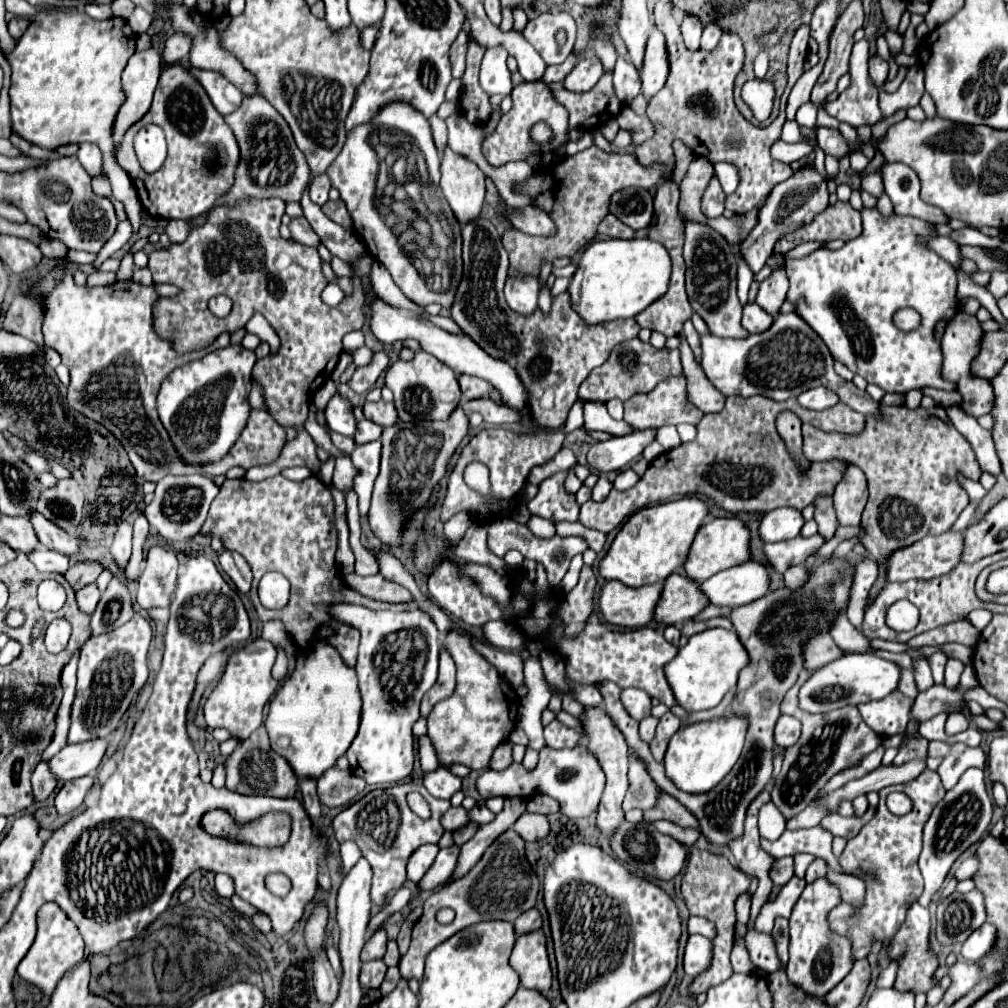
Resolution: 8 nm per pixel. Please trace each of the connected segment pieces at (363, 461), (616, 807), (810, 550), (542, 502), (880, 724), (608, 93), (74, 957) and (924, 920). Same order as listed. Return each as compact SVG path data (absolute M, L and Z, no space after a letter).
M376 440L368 443L368 446L356 446L356 450L352 452L352 462L358 470L354 476L354 488L358 494L360 518L366 518L370 508L370 494L372 484L376 480L376 472L380 468L381 449L381 440Z
M584 708L580 722L584 726L584 736L586 736L586 748L590 754L596 756L600 768L604 770L606 776L606 786L602 792L602 800L598 806L598 828L604 836L612 834L612 828L618 828L624 822L624 812L622 812L622 800L628 790L628 744L612 718L602 710L602 708Z
M814 534L810 538L802 538L796 536L792 540L784 540L784 542L774 542L774 544L764 544L764 554L768 564L784 574L790 566L798 566L804 564L808 556L812 556L822 544L824 544L824 536Z
M558 472L546 478L538 486L538 494L526 504L526 508L532 514L550 520L552 524L560 520L578 520L580 506L576 504L576 498L564 490L562 486L564 478L566 478L566 472Z
M894 690L884 700L872 700L866 704L860 704L860 714L864 722L876 730L880 736L894 736L902 734L906 730L906 724L910 720L914 700L904 696L900 690Z
M605 71L598 84L584 94L566 92L560 82L550 83L552 96L560 100L560 104L568 110L570 122L568 130L596 130L600 122L608 118L616 118L622 110L622 102L618 100L614 86L612 86L612 71Z
M44 904L44 908L40 910L36 940L28 950L28 954L22 958L22 962L18 964L18 976L36 984L44 994L52 994L56 982L64 976L64 972L76 966L84 958L82 948L84 942L76 924L72 924L72 920L56 904Z
M912 902L910 908L908 908L908 914L906 914L906 920L902 922L900 930L896 932L896 936L892 938L892 944L888 946L890 958L902 956L898 978L896 978L896 984L894 984L896 990L902 990L902 992L904 990L912 990L912 992L918 994L918 992L928 992L934 986L940 986L940 988L948 988L950 986L950 978L940 980L940 984L932 982L934 970L938 968L938 958L936 958L936 954L928 946L928 934L930 934L930 914L928 914L928 908L922 908L918 902Z

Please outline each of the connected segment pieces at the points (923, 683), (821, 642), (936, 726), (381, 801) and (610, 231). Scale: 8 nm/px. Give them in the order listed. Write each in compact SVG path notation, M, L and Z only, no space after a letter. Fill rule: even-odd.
M922 656L922 658L912 658L912 664L914 664L914 678L916 678L918 692L928 690L928 688L934 684L928 658L924 658L924 656Z
M820 634L820 636L812 636L804 642L802 656L804 656L804 668L808 672L812 672L812 670L840 658L842 650L834 644L830 634Z
M942 712L942 714L936 714L934 718L926 720L920 724L920 734L926 738L926 740L948 740L948 736L944 734L944 724L946 724L946 718L948 714Z
M398 784L386 790L374 790L368 792L364 798L358 802L350 804L344 808L336 818L334 818L334 834L338 842L344 840L354 840L358 848L362 850L362 856L370 862L374 870L374 880L372 880L372 902L374 904L384 904L386 894L392 890L402 888L406 881L406 864L412 852L422 846L422 844L436 844L440 836L444 834L444 828L440 824L440 816L450 808L450 800L436 800L434 796L428 796L428 790L418 784ZM408 792L422 792L428 802L432 802L434 810L434 832L432 824L428 820L418 818L406 804L406 794Z
M608 214L602 222L600 222L600 234L608 236L608 238L634 238L634 230L628 228L626 224L622 224L616 216Z

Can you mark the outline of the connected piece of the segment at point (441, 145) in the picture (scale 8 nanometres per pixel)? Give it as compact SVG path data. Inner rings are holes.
M434 114L430 117L429 122L438 153L442 154L447 145L447 126L445 121Z

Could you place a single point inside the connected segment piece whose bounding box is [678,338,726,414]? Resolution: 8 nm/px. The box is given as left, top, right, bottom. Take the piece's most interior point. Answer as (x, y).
(701, 394)

